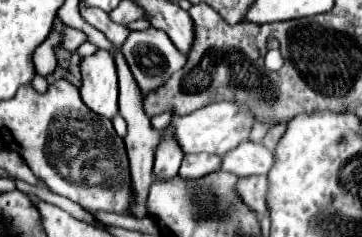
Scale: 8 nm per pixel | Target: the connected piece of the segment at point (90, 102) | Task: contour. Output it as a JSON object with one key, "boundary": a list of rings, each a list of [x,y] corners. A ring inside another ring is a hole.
{"boundary":[[[97,51],[85,57],[81,63],[81,99],[97,115],[113,119],[119,113],[117,107],[117,71],[109,51]]]}

